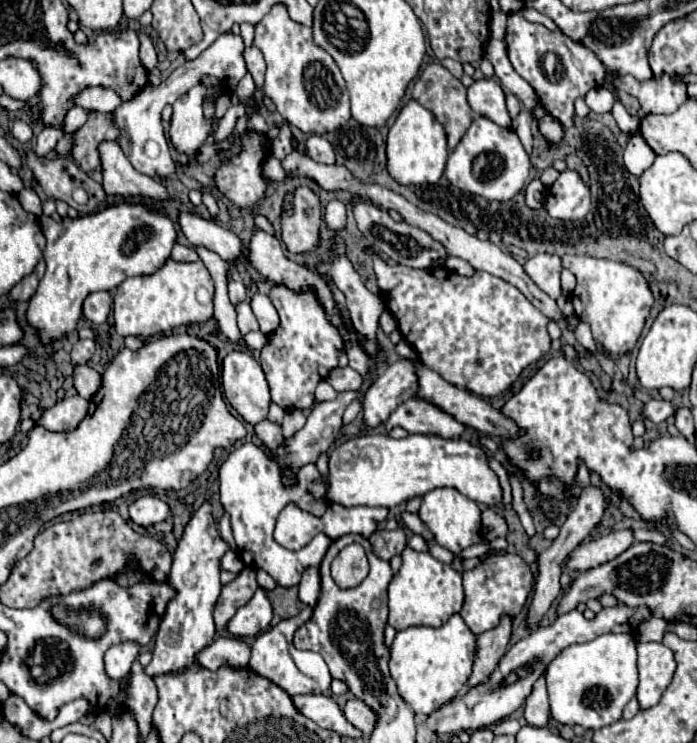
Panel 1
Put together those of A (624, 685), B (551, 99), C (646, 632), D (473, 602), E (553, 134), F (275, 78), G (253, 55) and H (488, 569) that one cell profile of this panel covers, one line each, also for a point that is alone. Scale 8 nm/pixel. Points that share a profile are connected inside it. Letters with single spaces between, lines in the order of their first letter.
A
B
C
D H
E
F
G

